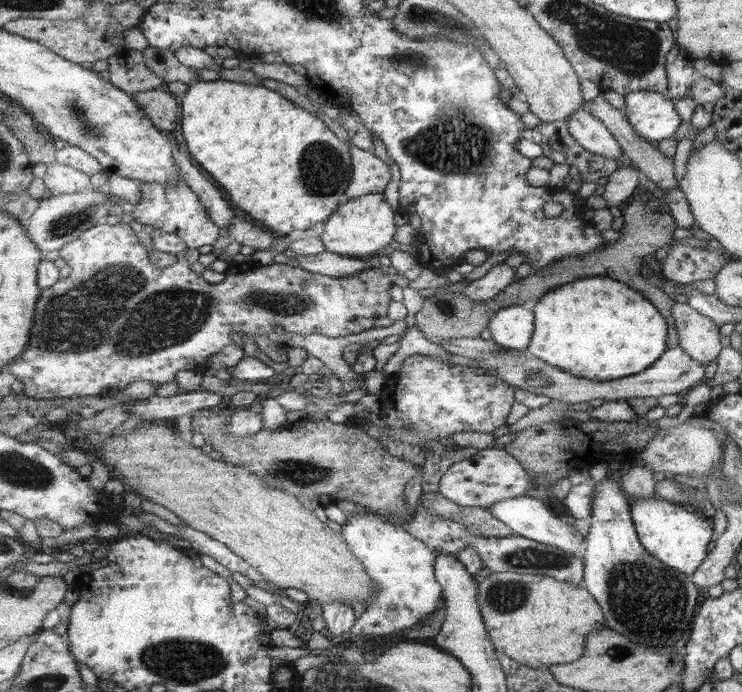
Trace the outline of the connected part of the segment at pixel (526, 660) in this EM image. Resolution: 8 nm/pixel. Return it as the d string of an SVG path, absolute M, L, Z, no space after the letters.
M491 572L481 581L477 599L495 648L531 668L579 660L585 654L587 634L607 628L603 610L591 591L551 576Z

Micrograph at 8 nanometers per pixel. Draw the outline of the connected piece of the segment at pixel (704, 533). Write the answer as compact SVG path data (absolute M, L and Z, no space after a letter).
M657 497L652 500L634 500L631 502L633 521L643 546L661 560L691 576L706 561L713 540L713 524L710 518L687 512L680 504Z

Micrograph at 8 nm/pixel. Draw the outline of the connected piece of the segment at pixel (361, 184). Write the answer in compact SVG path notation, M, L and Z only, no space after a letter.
M352 145L350 154L352 155L354 176L345 196L342 201L339 201L340 205L367 194L383 193L391 182L389 163L383 162L379 156L372 154L371 150Z

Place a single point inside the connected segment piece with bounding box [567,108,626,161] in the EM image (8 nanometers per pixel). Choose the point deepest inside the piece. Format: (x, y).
(590, 131)

